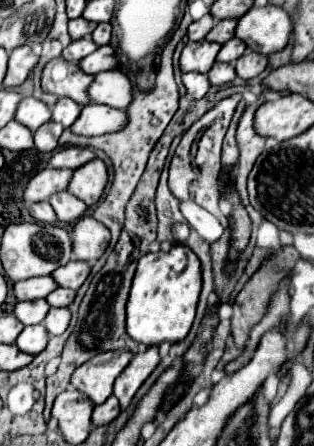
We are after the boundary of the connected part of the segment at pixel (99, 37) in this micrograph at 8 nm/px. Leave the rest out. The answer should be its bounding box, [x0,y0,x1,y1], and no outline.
[92,24,112,46]

